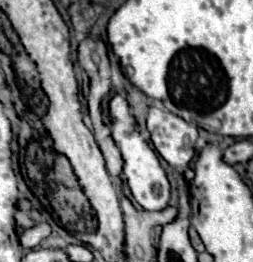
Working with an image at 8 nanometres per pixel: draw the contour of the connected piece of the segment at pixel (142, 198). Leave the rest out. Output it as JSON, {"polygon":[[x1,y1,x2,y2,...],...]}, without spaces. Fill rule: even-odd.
{"polygon":[[112,95,110,99,110,119,112,119,112,137,122,151,124,157,124,179,134,195,134,199,146,209,146,211,158,211,168,205,170,199,170,183,166,179,166,173,160,165,160,159,156,151,146,143,146,139,138,133,134,117,128,113,128,101,122,95]]}

